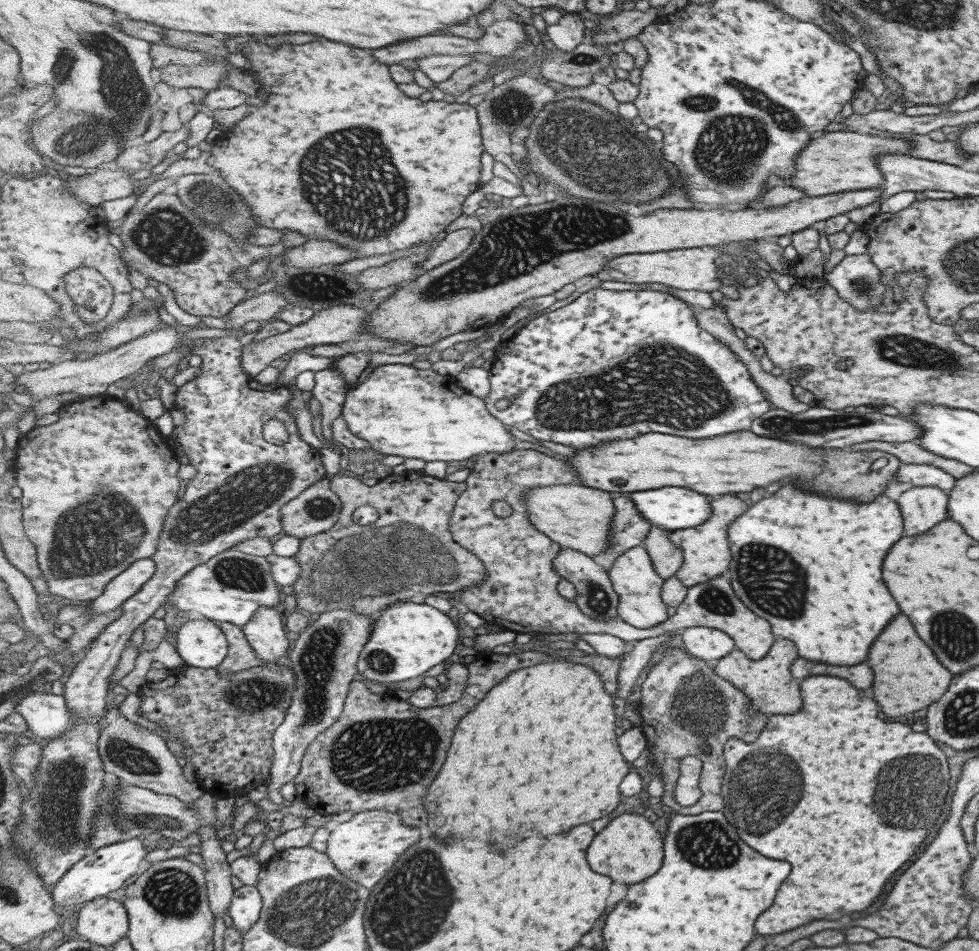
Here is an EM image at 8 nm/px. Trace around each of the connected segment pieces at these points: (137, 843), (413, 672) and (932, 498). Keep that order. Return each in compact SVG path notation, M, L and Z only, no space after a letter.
M142 839L123 840L91 851L90 855L75 864L69 872L65 872L61 880L51 888L56 908L88 902L107 896L113 890L125 888L125 882L129 880L129 876L135 876L145 868L144 861L149 856L148 852L149 849L143 846Z
M393 603L385 612L379 612L378 618L358 662L358 672L369 681L382 684L419 678L431 668L447 662L462 640L451 617L429 604Z
M915 486L902 492L897 506L903 516L903 536L921 534L931 525L948 519L946 502L948 495L936 486Z

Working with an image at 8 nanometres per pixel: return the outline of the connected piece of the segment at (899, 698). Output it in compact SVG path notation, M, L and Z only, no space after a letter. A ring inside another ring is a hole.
M903 614L893 616L893 620L873 640L867 652L867 664L873 670L871 696L881 706L881 712L891 718L929 706L947 690L951 680L951 674L935 660L931 650L917 638L909 620Z

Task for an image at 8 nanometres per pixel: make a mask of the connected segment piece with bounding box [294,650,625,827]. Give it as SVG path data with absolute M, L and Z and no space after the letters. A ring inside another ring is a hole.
M491 650L483 651L472 663L466 664L470 677L462 698L450 705L435 704L427 708L418 707L408 700L396 698L385 702L379 696L379 690L370 686L368 682L351 681L341 718L325 732L321 732L308 747L302 760L302 769L294 779L294 784L303 796L316 799L316 803L313 804L312 801L311 806L319 814L332 815L333 812L337 814L337 812L347 812L347 810L352 810L355 813L388 810L402 816L407 825L414 827L427 825L429 824L429 812L425 810L424 798L429 794L429 788L433 784L433 780L437 778L441 766L445 764L447 750L452 746L451 742L454 740L455 732L461 724L461 720L475 710L475 707L484 699L484 696L493 690L494 686L501 683L513 671L563 658L594 668L602 676L606 689L613 695L620 689L620 672L622 672L624 657L625 654L613 658L590 654L583 657L556 656L551 658L549 654L537 651L523 651L517 655L496 654Z

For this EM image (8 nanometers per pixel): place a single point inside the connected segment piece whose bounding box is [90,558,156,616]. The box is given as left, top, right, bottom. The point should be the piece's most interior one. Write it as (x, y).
(124, 586)

